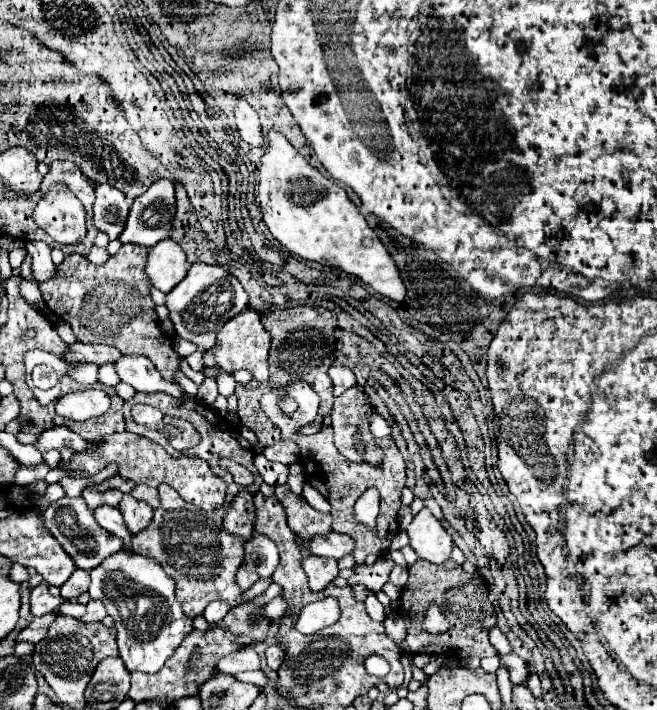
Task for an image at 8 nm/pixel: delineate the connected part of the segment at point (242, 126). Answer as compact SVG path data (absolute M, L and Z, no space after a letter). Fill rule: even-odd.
M238 102L236 104L234 118L236 118L236 130L240 132L240 138L244 142L248 142L250 146L262 146L264 144L258 114L248 102Z

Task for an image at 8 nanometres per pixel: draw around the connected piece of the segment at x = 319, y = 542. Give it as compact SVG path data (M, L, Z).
M328 532L328 534L316 534L312 538L302 538L296 536L296 542L300 546L300 550L306 550L312 556L328 556L334 560L340 560L342 556L352 554L354 550L354 540L346 534L338 534L338 532Z

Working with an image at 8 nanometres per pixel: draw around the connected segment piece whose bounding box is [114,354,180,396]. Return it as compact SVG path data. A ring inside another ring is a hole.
M122 356L116 364L116 374L122 382L130 384L138 392L166 392L172 394L180 392L180 386L168 384L156 366L144 356Z

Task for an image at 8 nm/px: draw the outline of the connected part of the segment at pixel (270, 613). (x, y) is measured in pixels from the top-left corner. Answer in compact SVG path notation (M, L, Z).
M280 596L274 598L270 604L266 604L266 606L260 610L260 618L266 618L266 620L270 620L270 622L280 620L282 614L284 614L284 600L280 600Z

